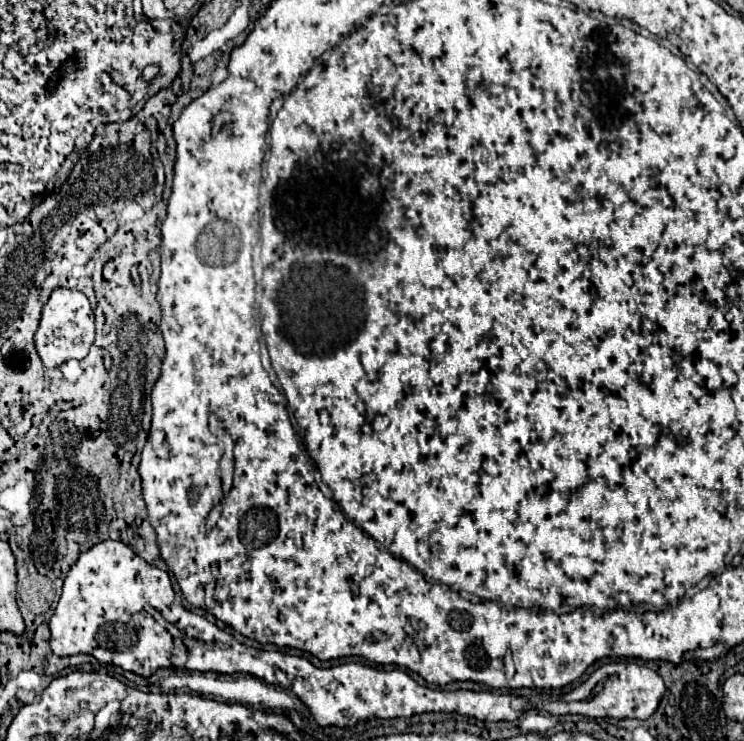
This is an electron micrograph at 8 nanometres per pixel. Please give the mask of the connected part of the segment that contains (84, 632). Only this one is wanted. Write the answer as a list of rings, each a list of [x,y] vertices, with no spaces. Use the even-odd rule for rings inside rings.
[[[103,541],[81,553],[65,577],[61,599],[49,621],[51,649],[57,657],[77,653],[93,655],[101,663],[113,663],[141,677],[151,677],[157,669],[171,667],[171,655],[179,653],[183,643],[171,637],[171,633],[145,611],[145,603],[153,605],[169,623],[183,631],[187,629],[181,617],[185,613],[173,599],[175,591],[167,571],[149,565],[121,541]]]

